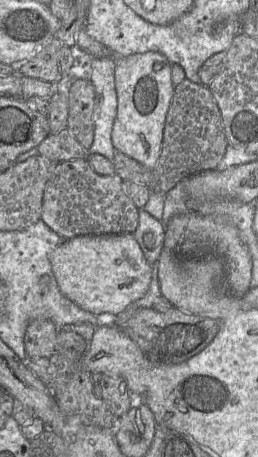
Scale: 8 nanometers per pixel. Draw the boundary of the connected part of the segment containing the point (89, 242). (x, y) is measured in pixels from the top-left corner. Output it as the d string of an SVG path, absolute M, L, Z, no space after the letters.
M133 234L84 235L64 240L50 255L50 262L62 295L95 316L116 316L123 312L146 294L152 278L152 265L147 262Z

